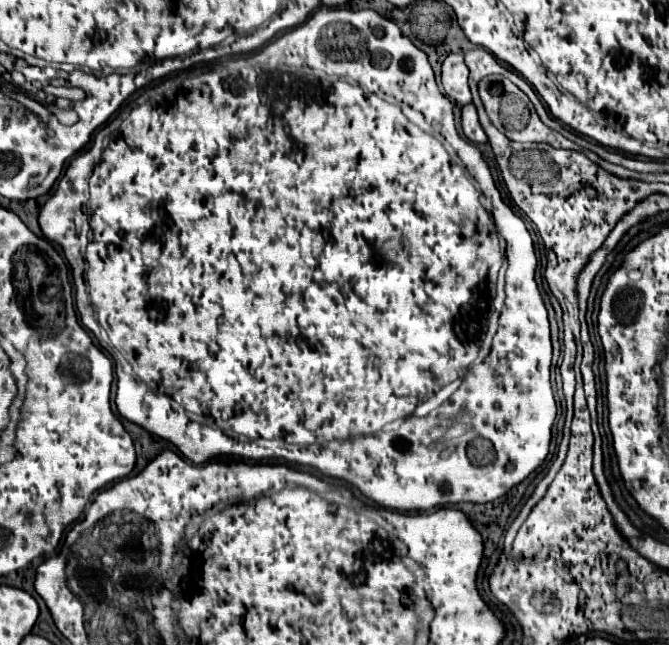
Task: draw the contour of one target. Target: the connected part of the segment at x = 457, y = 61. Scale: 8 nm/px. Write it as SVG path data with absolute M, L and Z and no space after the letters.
M448 55L442 61L443 94L455 105L464 106L472 101L470 87L468 87L468 67L464 65L462 55Z

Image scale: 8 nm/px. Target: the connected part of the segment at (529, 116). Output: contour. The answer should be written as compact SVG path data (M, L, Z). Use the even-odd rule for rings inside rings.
M488 75L478 83L478 91L480 91L480 99L484 103L484 109L490 117L490 121L508 139L520 141L520 143L548 143L548 145L558 147L558 149L561 147L568 150L580 150L576 143L562 137L558 131L546 127L540 121L540 117L534 111L534 105L528 101L528 97L510 79L502 77L502 75Z

